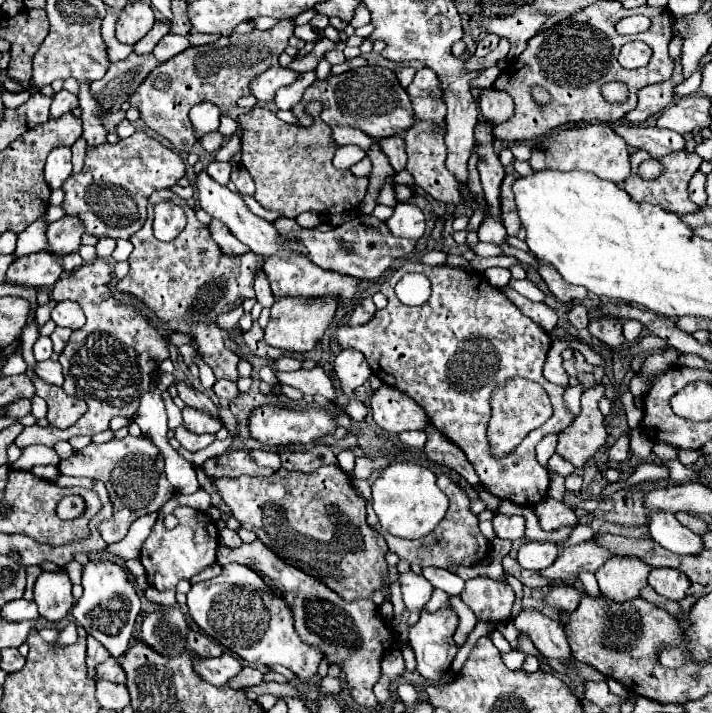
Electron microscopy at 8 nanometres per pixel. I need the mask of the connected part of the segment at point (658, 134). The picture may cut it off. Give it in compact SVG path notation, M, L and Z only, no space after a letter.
M611 124L611 128L633 148L647 150L653 158L661 158L669 152L677 152L685 148L685 140L681 134L661 128L635 128L627 124Z

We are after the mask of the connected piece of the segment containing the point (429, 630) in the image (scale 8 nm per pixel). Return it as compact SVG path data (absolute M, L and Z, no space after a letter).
M445 606L445 608L439 608L437 612L421 610L419 622L409 628L409 644L417 656L417 670L425 678L437 680L441 674L445 674L451 668L451 662L459 650L459 646L453 640L457 624L459 624L459 616L451 606Z

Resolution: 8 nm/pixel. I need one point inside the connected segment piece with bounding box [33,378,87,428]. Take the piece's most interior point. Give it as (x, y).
(64, 411)

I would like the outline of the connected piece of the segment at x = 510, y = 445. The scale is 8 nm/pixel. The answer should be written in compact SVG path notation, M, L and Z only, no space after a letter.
M511 378L505 384L497 386L491 394L491 420L487 424L487 440L489 440L489 452L493 458L509 456L521 440L535 428L539 428L543 422L553 413L549 397L543 388L531 380L525 378Z

